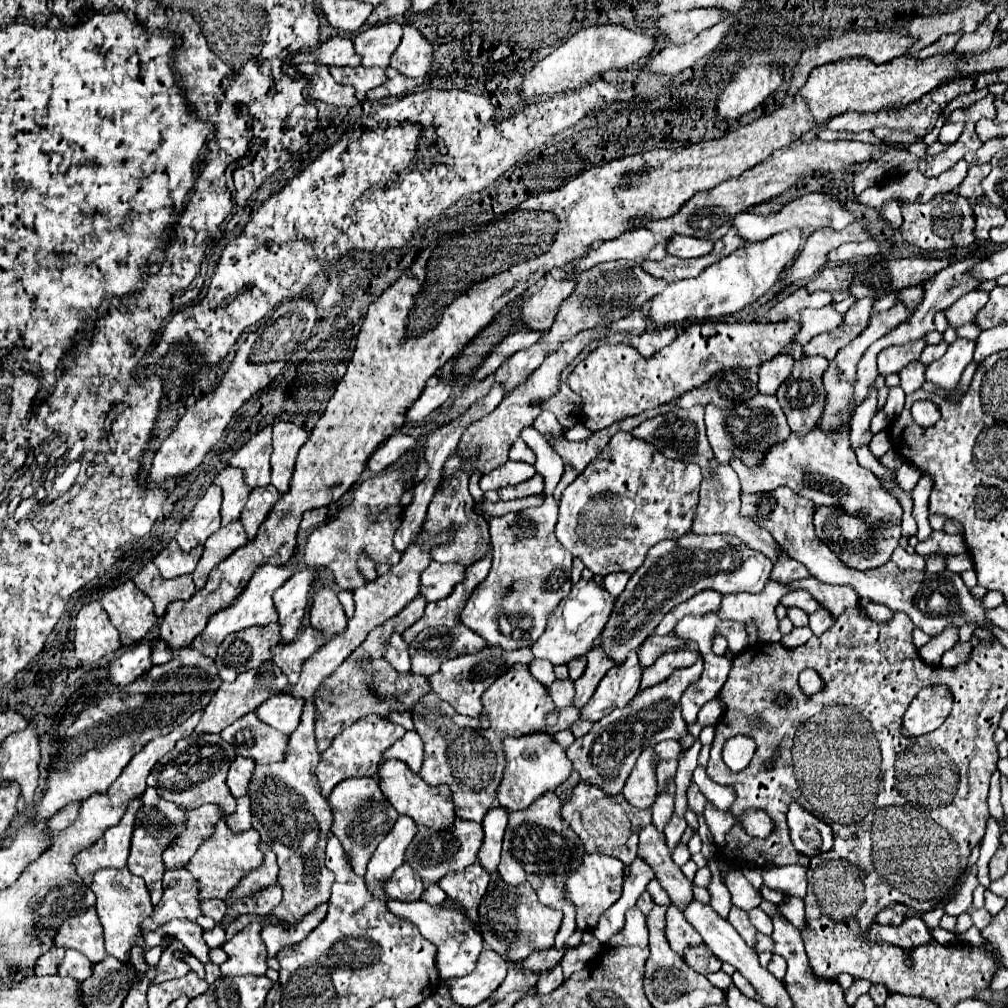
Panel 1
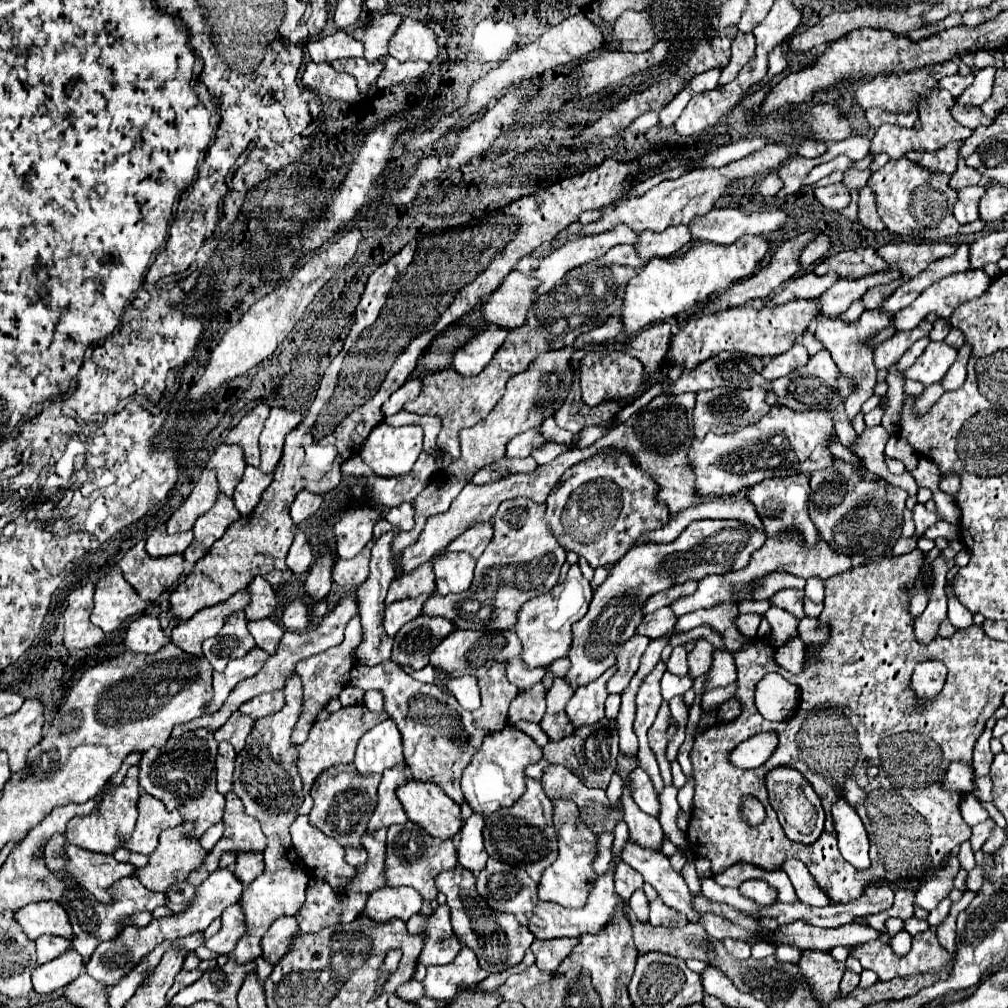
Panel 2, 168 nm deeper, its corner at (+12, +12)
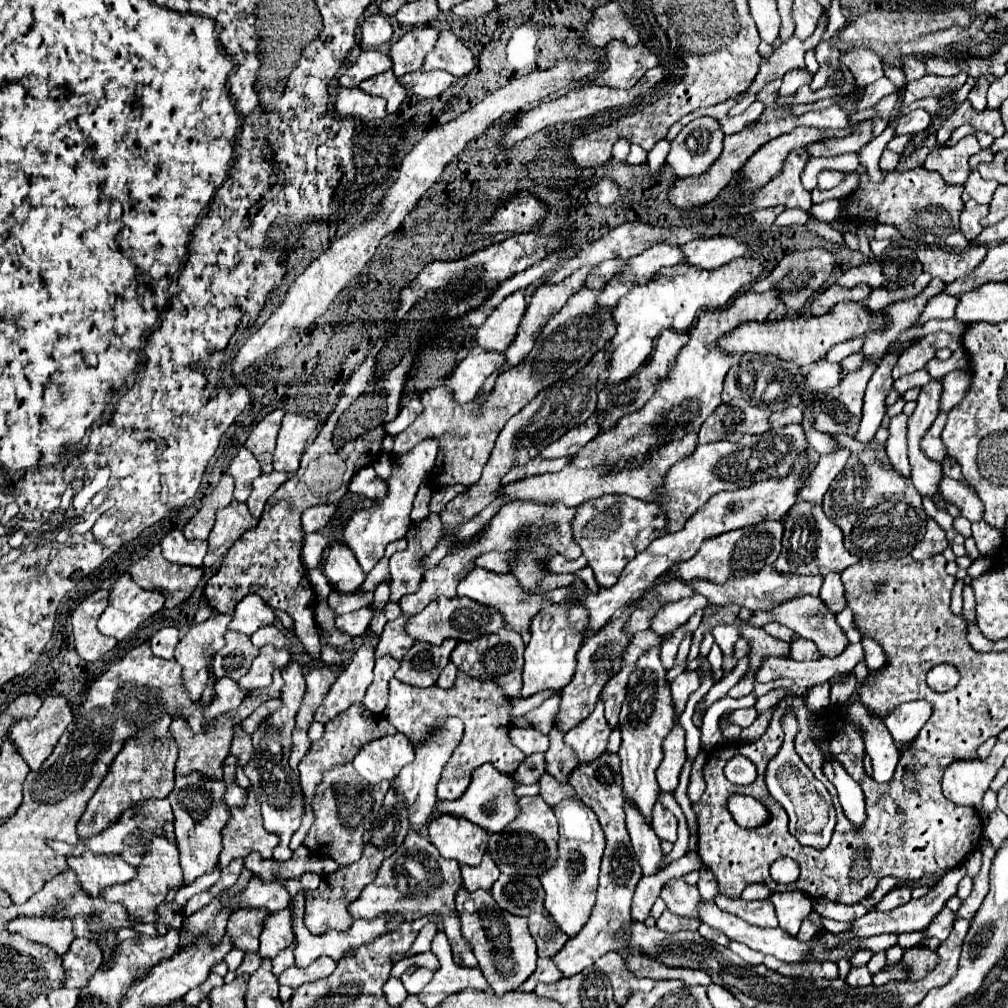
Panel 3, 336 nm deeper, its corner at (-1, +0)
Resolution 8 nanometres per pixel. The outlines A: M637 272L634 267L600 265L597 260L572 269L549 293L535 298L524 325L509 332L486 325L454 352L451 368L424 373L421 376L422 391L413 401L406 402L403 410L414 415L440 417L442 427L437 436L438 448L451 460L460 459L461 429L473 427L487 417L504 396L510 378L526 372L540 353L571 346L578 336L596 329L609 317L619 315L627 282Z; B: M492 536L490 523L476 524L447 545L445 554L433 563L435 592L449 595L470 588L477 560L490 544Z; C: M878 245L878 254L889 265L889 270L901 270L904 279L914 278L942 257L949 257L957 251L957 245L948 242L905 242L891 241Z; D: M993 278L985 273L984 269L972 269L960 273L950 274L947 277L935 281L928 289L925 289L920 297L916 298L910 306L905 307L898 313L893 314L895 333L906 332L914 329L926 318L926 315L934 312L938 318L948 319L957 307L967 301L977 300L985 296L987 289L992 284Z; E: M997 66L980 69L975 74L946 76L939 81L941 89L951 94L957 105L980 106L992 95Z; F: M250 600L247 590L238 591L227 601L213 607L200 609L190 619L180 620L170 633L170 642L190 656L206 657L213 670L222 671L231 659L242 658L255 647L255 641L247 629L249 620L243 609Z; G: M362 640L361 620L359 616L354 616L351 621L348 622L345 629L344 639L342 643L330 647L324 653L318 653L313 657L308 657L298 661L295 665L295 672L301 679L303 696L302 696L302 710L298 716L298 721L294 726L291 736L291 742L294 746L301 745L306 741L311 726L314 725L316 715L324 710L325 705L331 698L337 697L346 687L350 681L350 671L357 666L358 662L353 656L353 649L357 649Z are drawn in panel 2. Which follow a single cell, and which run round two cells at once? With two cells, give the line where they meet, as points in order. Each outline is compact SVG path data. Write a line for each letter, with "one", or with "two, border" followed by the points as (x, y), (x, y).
A: two, border (509, 332), (489, 362), (476, 374), (462, 375), (450, 368)
B: two, border (446, 551), (465, 551), (476, 560)
C: one
D: one
E: two, border (975, 74), (973, 80), (955, 100)
F: two, border (242, 611), (232, 612), (222, 622), (218, 632), (202, 644), (203, 655)
G: one

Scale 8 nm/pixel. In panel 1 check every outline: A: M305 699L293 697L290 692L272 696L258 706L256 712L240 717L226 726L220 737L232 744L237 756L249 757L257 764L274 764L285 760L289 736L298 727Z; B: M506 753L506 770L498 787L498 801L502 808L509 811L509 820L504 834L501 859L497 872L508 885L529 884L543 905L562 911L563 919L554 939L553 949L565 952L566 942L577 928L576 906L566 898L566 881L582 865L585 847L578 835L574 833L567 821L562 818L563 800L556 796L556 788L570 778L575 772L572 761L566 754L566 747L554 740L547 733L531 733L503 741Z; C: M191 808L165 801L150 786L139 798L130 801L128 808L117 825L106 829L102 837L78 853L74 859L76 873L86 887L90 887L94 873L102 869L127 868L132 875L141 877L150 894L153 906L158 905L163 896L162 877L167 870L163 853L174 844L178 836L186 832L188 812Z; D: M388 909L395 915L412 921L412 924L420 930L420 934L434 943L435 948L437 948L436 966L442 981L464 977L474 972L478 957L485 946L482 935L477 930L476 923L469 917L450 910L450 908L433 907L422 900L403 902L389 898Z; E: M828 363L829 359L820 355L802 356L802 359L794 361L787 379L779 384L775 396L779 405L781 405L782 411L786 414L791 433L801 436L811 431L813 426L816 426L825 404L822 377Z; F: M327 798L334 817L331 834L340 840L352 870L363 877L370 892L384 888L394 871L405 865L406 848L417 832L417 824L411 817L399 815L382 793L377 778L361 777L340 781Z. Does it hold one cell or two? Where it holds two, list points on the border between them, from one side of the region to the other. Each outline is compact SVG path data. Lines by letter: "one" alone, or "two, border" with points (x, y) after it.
A: two, border (256, 712), (256, 715), (261, 720), (279, 732), (289, 735)
B: two, border (554, 792), (546, 792), (538, 796), (528, 806), (509, 812)
C: two, border (140, 798), (140, 806), (134, 817), (130, 850), (126, 859), (127, 867)
D: one
E: one
F: two, border (399, 815), (392, 828), (378, 842), (369, 858), (363, 876)

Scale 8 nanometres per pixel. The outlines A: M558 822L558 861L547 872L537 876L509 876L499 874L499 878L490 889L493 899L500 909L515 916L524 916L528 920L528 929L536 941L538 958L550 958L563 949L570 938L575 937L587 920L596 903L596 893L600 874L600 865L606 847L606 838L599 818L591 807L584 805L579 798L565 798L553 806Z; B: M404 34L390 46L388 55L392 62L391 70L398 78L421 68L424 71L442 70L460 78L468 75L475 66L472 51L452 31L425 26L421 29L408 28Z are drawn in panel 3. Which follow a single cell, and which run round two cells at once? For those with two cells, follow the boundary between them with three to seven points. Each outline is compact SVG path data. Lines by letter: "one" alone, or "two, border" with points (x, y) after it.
A: two, border (538, 878), (544, 893), (543, 906), (545, 910), (569, 938)
B: two, border (440, 30), (434, 45), (422, 60), (422, 67)

